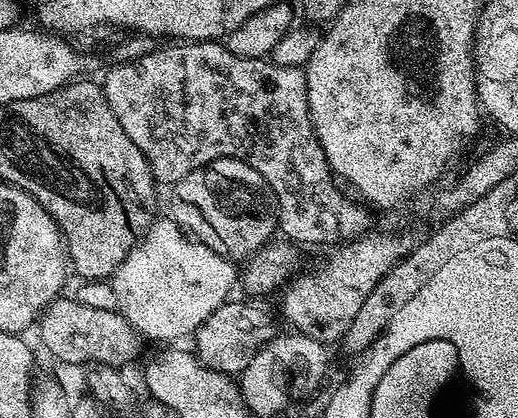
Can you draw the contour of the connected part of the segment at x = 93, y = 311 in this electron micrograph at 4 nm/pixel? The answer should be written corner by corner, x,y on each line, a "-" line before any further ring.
59,298
51,302
42,312
36,328
42,331
43,346
62,364
87,363
122,370
125,364
137,358
144,345
143,337
122,317
121,312
97,309
75,298

